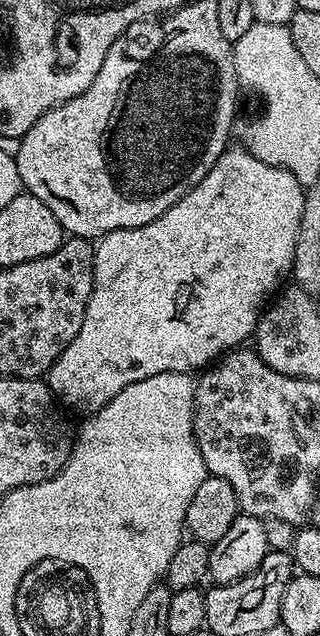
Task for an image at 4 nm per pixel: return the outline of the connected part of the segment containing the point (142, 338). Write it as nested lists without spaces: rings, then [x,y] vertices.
[[[227,147],[222,157],[200,178],[200,182],[188,194],[181,196],[167,212],[160,214],[152,222],[135,228],[112,230],[94,244],[94,281],[92,294],[88,298],[88,306],[84,310],[84,323],[80,325],[80,334],[68,342],[64,354],[56,358],[44,379],[50,386],[51,392],[63,405],[75,408],[78,412],[93,414],[99,412],[124,386],[132,386],[132,382],[140,382],[144,378],[152,378],[156,374],[194,374],[237,349],[251,339],[254,329],[258,327],[258,317],[267,307],[268,301],[275,295],[282,275],[289,273],[294,267],[294,251],[296,250],[296,234],[300,230],[300,214],[304,214],[304,186],[288,170],[272,166],[268,162],[260,162],[245,147]]]

